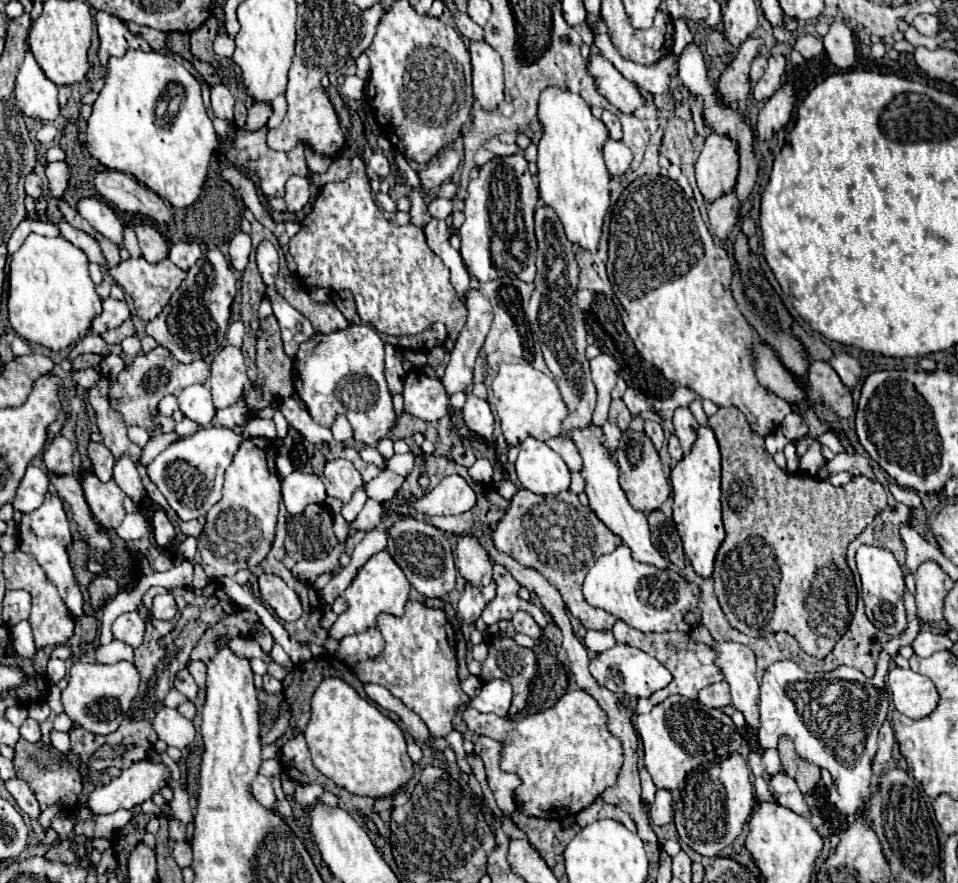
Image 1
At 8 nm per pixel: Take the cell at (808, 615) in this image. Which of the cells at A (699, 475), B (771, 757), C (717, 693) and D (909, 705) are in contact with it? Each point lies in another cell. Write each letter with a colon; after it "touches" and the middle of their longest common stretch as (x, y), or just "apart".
A: touches (720, 497)
B: apart
C: apart
D: apart

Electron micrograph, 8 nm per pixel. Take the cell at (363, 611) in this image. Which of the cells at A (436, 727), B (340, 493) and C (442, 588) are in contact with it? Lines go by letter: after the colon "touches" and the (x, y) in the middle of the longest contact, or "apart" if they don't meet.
A: touches (392, 614)
B: apart
C: touches (398, 566)

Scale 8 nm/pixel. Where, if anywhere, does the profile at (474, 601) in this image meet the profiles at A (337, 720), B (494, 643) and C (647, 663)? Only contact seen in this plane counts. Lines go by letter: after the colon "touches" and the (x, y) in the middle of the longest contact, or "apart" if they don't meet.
A: apart
B: apart
C: apart

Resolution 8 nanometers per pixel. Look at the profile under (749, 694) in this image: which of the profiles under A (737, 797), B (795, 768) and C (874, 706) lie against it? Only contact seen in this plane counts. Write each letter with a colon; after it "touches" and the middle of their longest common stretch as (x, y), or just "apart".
A: apart
B: apart
C: touches (758, 706)

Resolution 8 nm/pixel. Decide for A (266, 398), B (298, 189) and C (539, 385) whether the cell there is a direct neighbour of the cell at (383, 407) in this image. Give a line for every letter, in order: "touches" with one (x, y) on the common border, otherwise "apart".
A: touches (292, 375)
B: apart
C: apart

